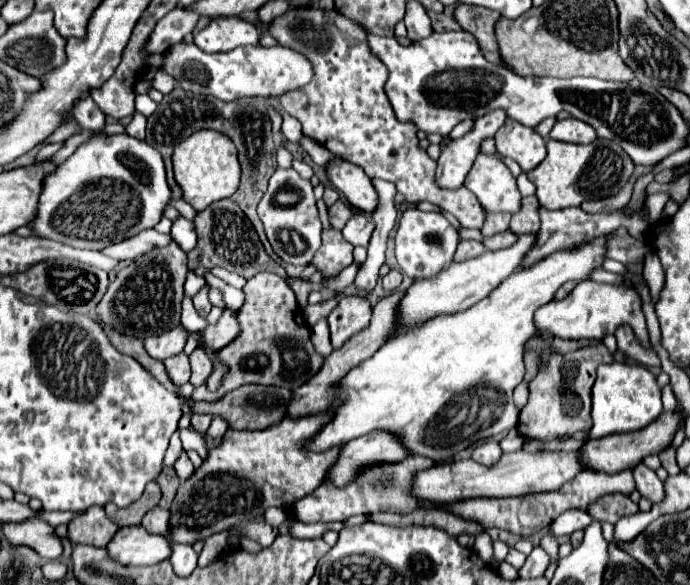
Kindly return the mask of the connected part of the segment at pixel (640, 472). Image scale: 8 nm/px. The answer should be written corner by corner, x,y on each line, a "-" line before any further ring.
640,462
636,468
632,468
632,474
634,474
634,480
636,480
636,490
642,496
646,496
652,502
662,500
662,496
664,496
662,480
658,480
654,470
650,470
646,464

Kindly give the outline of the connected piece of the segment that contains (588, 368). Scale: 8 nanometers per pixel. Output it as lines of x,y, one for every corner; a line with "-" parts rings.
604,344
588,346
582,350
576,350
572,354
560,354
560,352
548,352
548,362
538,364
538,374
530,382
530,400
520,410
518,430
528,440
560,440
570,438
578,430
590,430
592,418
590,418
590,394
596,380
596,368
606,362
608,348

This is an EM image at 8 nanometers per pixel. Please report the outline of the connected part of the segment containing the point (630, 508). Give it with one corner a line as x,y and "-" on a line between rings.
626,494
602,496
588,510
588,514
594,516
594,520
612,522
612,524
616,524
616,520
630,516
630,514
636,514
636,512
638,512
638,504
634,504

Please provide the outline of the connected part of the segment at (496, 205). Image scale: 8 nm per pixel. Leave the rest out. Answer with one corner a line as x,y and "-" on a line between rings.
478,152
464,186
476,194
486,212
516,214
522,208
522,194
502,156

